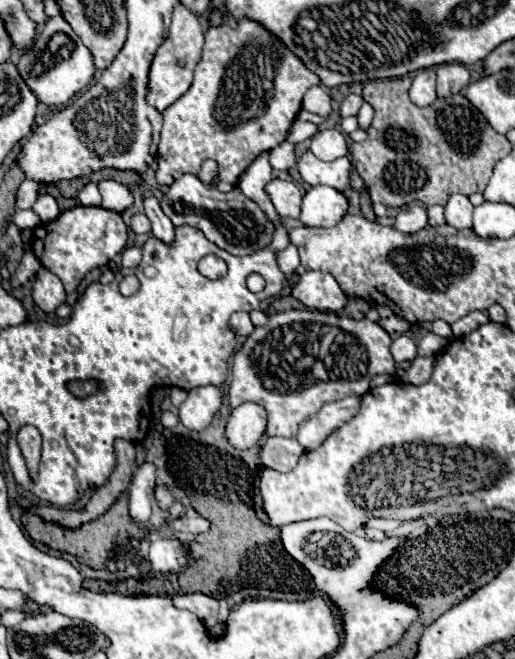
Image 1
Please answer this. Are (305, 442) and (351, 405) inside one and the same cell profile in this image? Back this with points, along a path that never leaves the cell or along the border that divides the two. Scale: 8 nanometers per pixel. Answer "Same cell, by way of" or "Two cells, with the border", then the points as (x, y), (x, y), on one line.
Same cell, by way of (346, 414)

